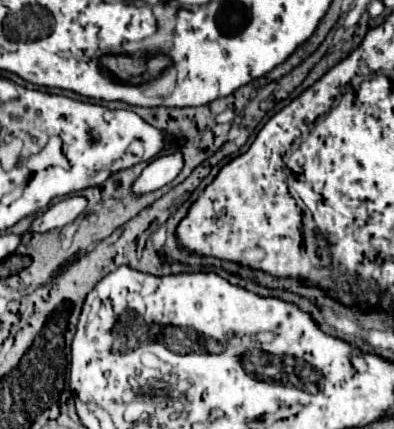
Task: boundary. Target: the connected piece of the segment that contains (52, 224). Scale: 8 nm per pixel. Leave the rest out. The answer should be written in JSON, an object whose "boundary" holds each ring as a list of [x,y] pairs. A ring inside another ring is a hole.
{"boundary":[[[72,196],[72,198],[60,200],[54,206],[50,206],[42,216],[38,216],[30,224],[28,232],[48,232],[54,228],[62,228],[62,226],[70,224],[84,208],[86,208],[86,198],[82,198],[82,196]]]}

